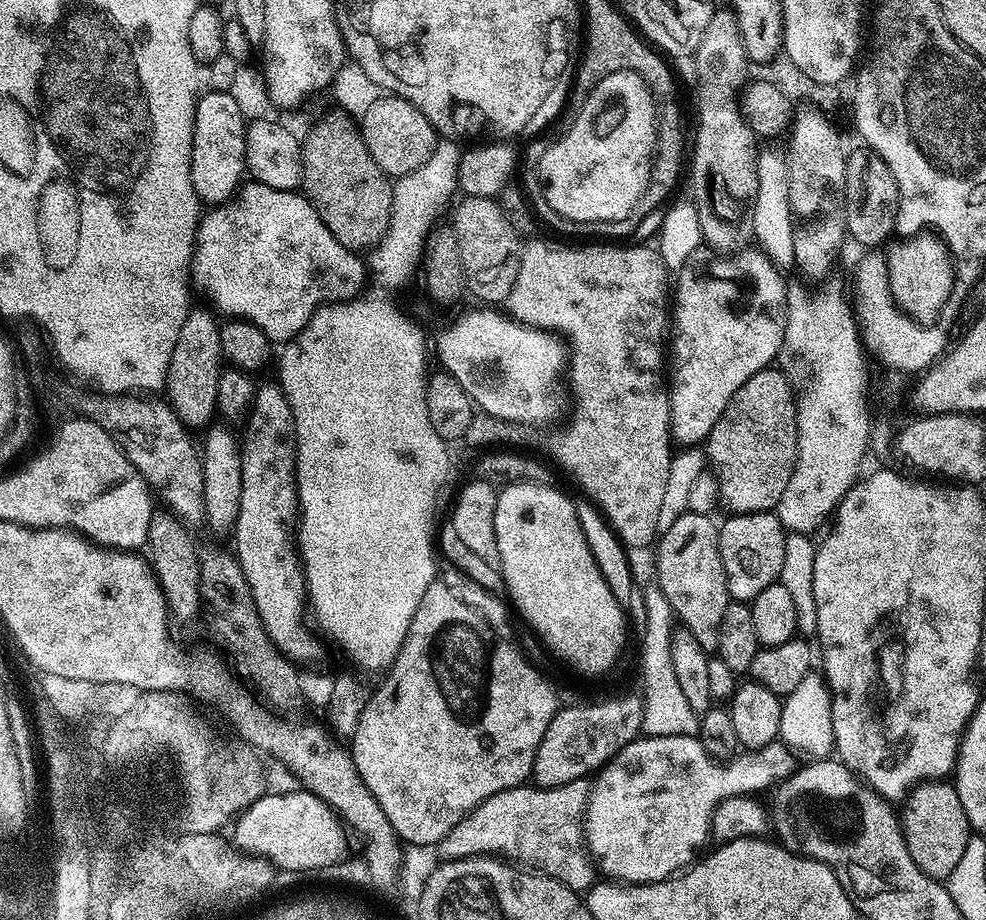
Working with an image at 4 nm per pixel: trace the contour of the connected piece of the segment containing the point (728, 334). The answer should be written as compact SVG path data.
M754 246L745 247L745 252L737 251L733 260L716 260L712 264L712 272L716 276L725 276L728 280L704 280L704 264L700 258L690 259L679 269L680 285L674 288L674 303L670 308L670 387L668 388L668 405L670 406L671 438L680 446L696 446L707 441L710 430L714 430L714 422L722 418L722 410L738 394L742 382L746 382L754 374L758 374L763 368L769 367L779 357L780 347L784 341L784 317L788 307L788 290L786 280L780 277L781 269L772 261L764 250Z

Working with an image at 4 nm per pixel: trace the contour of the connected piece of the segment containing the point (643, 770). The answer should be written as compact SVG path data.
M641 735L632 740L613 760L609 760L599 772L595 773L594 779L590 784L588 793L588 803L584 809L584 843L590 853L591 859L598 867L599 873L609 881L625 884L657 884L660 880L669 879L681 870L687 869L689 865L697 859L700 847L704 843L709 843L712 831L712 812L718 804L731 796L743 796L745 794L767 793L769 789L792 775L798 767L796 761L797 753L783 742L773 742L755 750L745 751L737 755L736 759L727 762L717 762L708 755L708 751L702 746L702 742L696 736L668 736L654 737Z

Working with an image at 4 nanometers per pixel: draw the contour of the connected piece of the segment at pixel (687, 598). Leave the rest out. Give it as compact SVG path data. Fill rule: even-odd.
M686 511L670 530L660 533L654 548L656 581L672 607L675 619L698 638L698 646L709 654L718 650L722 614L726 614L726 606L730 603L720 553L720 530L717 521L712 519L711 515Z

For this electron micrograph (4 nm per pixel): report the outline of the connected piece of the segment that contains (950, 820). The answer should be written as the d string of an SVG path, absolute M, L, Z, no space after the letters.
M920 782L908 793L902 807L904 812L902 808L900 827L904 830L910 858L914 858L914 862L930 878L947 881L954 866L958 866L970 835L966 811L956 793L955 783Z

